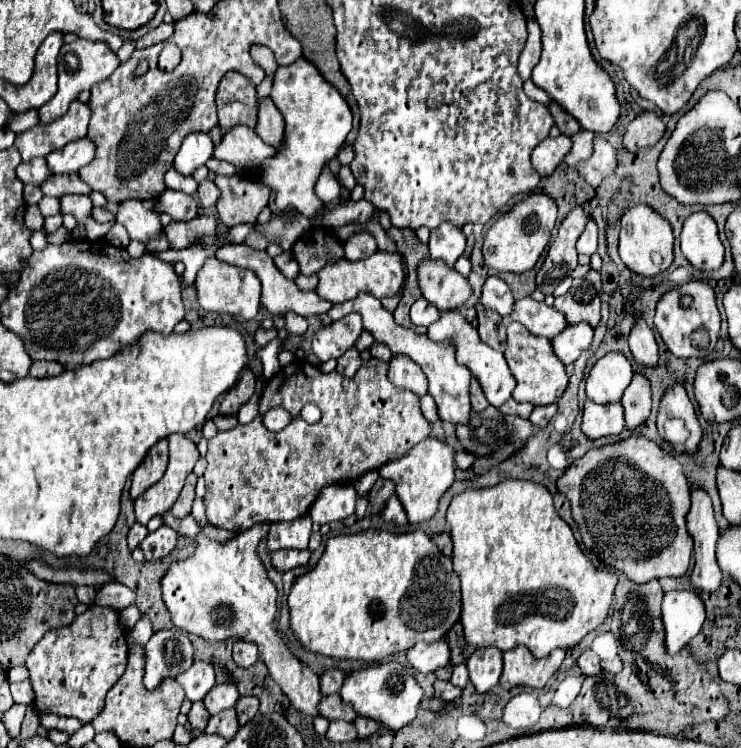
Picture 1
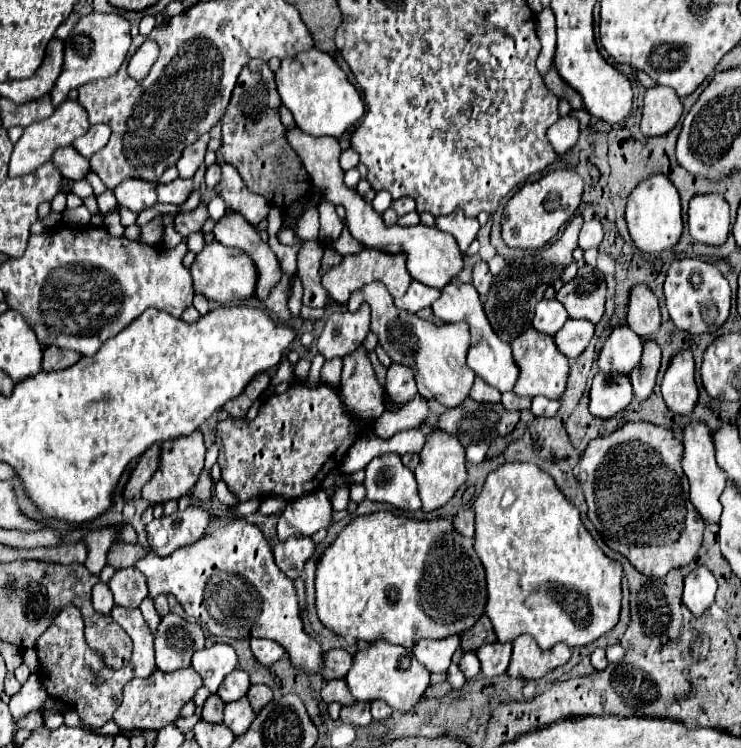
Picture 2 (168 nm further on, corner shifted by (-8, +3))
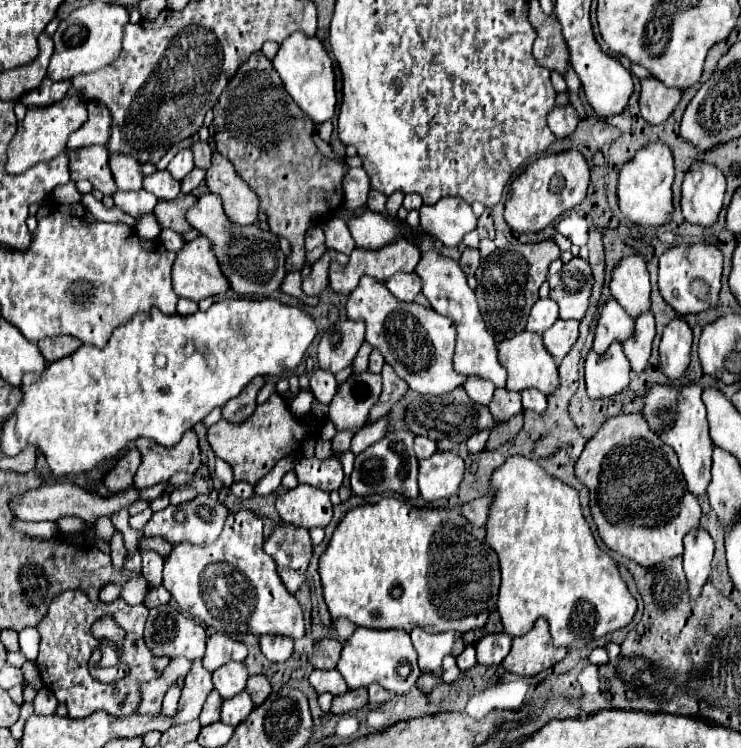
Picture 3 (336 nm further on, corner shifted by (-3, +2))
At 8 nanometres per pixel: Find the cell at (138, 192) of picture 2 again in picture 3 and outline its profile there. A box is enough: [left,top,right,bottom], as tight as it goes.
[110,156,144,192]

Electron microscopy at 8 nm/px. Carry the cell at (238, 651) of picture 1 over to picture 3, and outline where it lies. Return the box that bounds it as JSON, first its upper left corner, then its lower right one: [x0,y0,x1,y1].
[260,636,292,662]

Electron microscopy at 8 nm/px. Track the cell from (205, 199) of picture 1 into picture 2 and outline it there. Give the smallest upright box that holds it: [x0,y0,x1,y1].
[205,163,221,189]

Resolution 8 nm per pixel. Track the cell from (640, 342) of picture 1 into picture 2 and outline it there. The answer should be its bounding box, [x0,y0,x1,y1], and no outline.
[627,283,661,339]

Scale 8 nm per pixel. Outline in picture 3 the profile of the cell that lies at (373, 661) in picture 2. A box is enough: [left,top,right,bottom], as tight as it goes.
[336,628,422,694]

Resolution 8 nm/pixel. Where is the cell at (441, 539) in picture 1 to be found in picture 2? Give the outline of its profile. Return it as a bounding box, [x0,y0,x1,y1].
[455,509,475,537]

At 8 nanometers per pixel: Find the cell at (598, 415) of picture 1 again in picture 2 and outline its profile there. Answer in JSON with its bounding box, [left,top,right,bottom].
[589,373,633,417]

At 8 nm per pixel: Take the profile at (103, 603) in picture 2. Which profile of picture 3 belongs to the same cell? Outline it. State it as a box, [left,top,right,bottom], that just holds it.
[100,582,118,604]

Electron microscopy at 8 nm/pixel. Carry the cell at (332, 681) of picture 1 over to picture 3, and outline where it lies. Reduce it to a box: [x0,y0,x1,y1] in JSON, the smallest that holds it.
[308,640,342,670]

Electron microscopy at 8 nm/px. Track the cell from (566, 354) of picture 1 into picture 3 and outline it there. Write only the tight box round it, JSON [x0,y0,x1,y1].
[542,320,578,362]

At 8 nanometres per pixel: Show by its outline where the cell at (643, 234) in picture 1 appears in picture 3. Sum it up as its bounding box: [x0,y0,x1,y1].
[618,144,674,226]

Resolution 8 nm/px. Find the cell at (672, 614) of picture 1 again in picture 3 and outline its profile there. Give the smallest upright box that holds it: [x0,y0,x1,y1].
[684,528,714,598]

